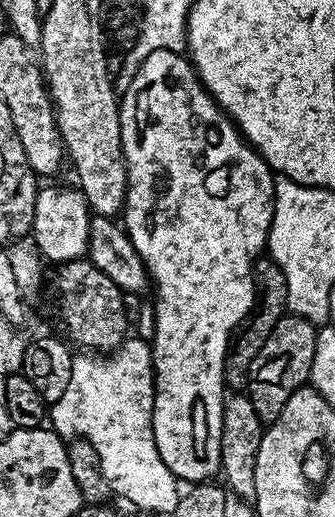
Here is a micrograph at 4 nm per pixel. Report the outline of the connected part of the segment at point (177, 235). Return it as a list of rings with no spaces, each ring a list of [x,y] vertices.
[[[157,51],[152,53],[138,67],[138,72],[120,95],[118,108],[122,148],[126,158],[126,205],[124,208],[124,230],[130,236],[136,253],[144,261],[150,273],[153,290],[158,290],[158,300],[154,303],[154,339],[150,352],[154,358],[154,408],[152,409],[152,433],[160,461],[168,465],[174,478],[186,485],[213,480],[222,470],[220,445],[222,444],[222,405],[224,402],[224,380],[226,352],[232,346],[232,336],[236,328],[249,316],[254,306],[254,261],[263,254],[270,238],[270,222],[274,216],[275,172],[262,159],[262,156],[242,137],[242,132],[226,116],[217,101],[206,92],[202,79],[194,70],[193,63],[185,54],[177,51]]]

